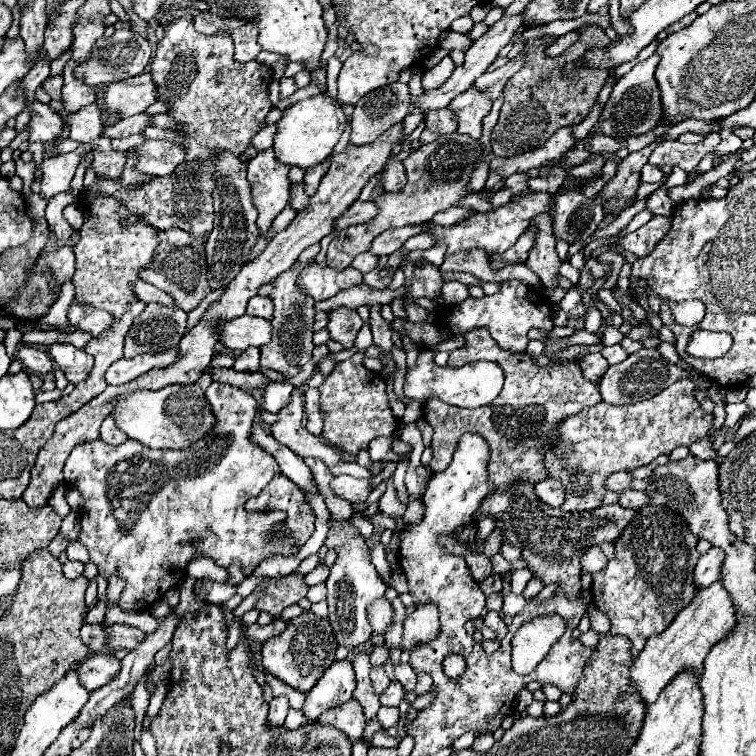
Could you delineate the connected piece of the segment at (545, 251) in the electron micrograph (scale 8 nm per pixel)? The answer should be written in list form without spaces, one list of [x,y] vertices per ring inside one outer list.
[[[545,213],[543,217],[535,217],[531,225],[539,229],[539,239],[535,239],[535,249],[529,253],[527,267],[541,279],[543,287],[555,289],[559,287],[561,259],[557,257],[555,239],[551,237],[551,215]]]

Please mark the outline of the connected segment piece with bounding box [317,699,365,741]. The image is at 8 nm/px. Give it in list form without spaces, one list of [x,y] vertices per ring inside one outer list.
[[[349,699],[347,703],[343,703],[339,707],[327,709],[317,721],[321,725],[331,725],[331,727],[343,731],[347,737],[351,737],[351,741],[361,739],[363,725],[365,725],[363,711],[359,709],[359,703],[355,699]]]

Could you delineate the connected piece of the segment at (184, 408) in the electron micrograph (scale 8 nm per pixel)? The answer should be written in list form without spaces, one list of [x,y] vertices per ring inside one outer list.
[[[167,385],[159,391],[133,391],[111,401],[111,417],[115,425],[129,437],[151,449],[187,449],[195,441],[213,429],[215,417],[203,395],[203,389],[195,385]]]

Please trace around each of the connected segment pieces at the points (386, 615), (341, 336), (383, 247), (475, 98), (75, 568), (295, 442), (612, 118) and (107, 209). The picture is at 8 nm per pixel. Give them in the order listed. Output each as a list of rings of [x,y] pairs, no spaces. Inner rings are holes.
[[[383,597],[367,607],[367,619],[375,633],[385,633],[391,625],[391,603]]]
[[[341,307],[341,309],[329,311],[329,325],[327,325],[327,329],[331,333],[331,339],[339,341],[345,349],[353,347],[355,337],[357,337],[361,327],[363,327],[363,321],[361,321],[361,317],[357,315],[355,309]]]
[[[411,225],[411,227],[399,227],[399,229],[387,229],[383,231],[371,245],[371,251],[379,257],[395,253],[409,237],[423,233],[423,225]]]
[[[471,87],[467,93],[455,97],[449,107],[457,119],[457,133],[481,139],[481,119],[491,111],[491,101],[477,87]]]
[[[65,561],[63,563],[63,575],[67,579],[77,579],[83,575],[83,565],[79,561]]]
[[[303,387],[293,391],[291,403],[277,413],[277,421],[271,425],[269,433],[283,445],[287,445],[299,457],[317,457],[327,463],[327,467],[341,463],[339,449],[325,445],[323,439],[311,435],[303,425]]]
[[[653,53],[649,59],[637,63],[627,75],[623,75],[609,97],[601,113],[601,125],[595,135],[613,135],[613,137],[637,137],[653,131],[659,125],[659,87],[655,81],[655,67],[659,65],[661,57]]]
[[[91,191],[89,197],[83,197],[81,209],[85,215],[85,223],[79,231],[81,239],[75,247],[75,297],[97,309],[109,311],[113,317],[121,317],[125,307],[135,297],[129,283],[137,279],[139,269],[143,269],[143,265],[149,265],[149,261],[153,259],[159,231],[137,219],[115,199],[103,197],[97,191]]]

